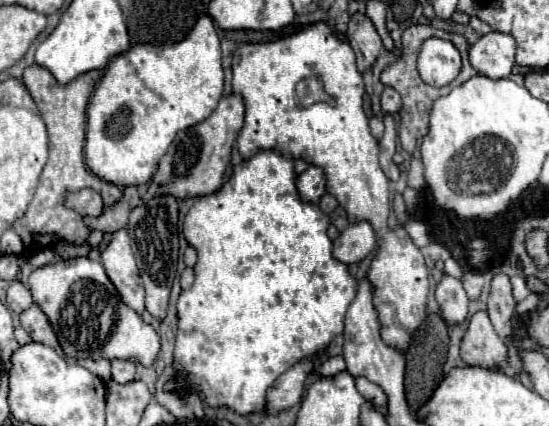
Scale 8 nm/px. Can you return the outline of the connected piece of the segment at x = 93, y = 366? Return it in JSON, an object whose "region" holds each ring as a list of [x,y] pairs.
{"region":[[[102,359],[102,361],[74,361],[74,363],[86,367],[90,373],[98,375],[98,377],[104,379],[104,381],[110,379],[110,361],[104,361],[104,359]]]}

